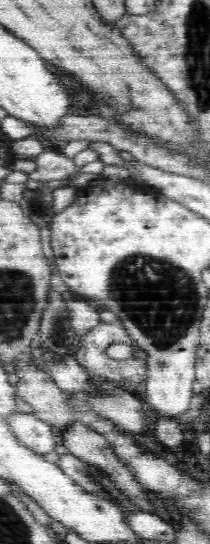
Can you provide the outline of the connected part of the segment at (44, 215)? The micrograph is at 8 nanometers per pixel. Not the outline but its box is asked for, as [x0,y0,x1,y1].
[18,181,62,230]

